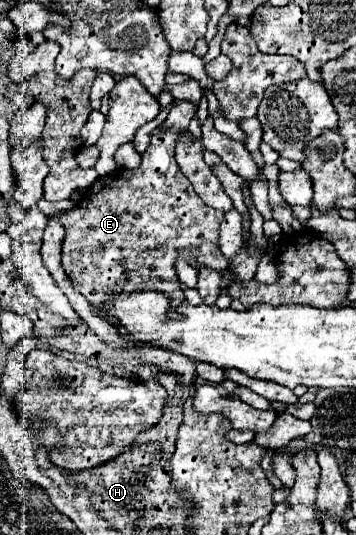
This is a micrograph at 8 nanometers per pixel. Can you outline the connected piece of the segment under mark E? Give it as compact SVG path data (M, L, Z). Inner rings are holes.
M175 100L165 122L151 136L151 146L141 158L141 166L135 170L119 170L119 176L107 176L107 186L103 190L87 192L73 210L65 212L59 220L65 228L63 240L63 270L71 278L75 290L79 290L93 308L101 308L107 300L105 290L115 288L119 292L135 292L135 290L159 290L171 298L171 306L177 308L185 296L179 288L179 280L175 274L175 260L197 258L201 268L224 270L228 259L219 252L219 226L223 222L223 212L209 208L195 194L191 182L183 176L175 162L175 146L179 134L187 132L189 122L197 112L197 104L187 100Z

